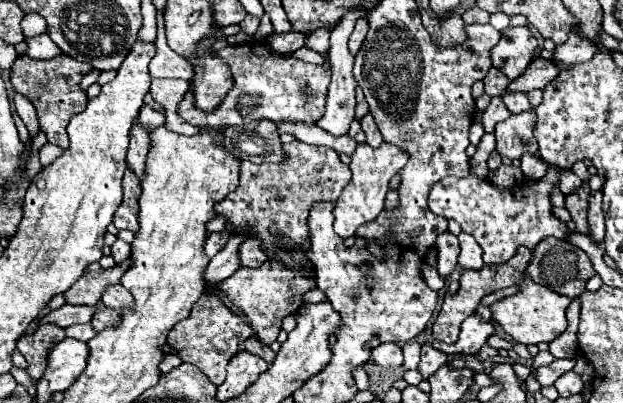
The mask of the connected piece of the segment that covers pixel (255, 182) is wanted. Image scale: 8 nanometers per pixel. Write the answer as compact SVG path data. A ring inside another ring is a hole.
M299 140L283 146L285 160L279 164L251 164L241 160L239 186L229 192L219 204L215 214L227 218L225 230L245 234L247 238L261 240L269 260L283 262L289 270L313 278L315 268L307 256L309 252L309 210L319 202L335 202L349 182L351 170L339 160L337 152L325 146L311 146Z

